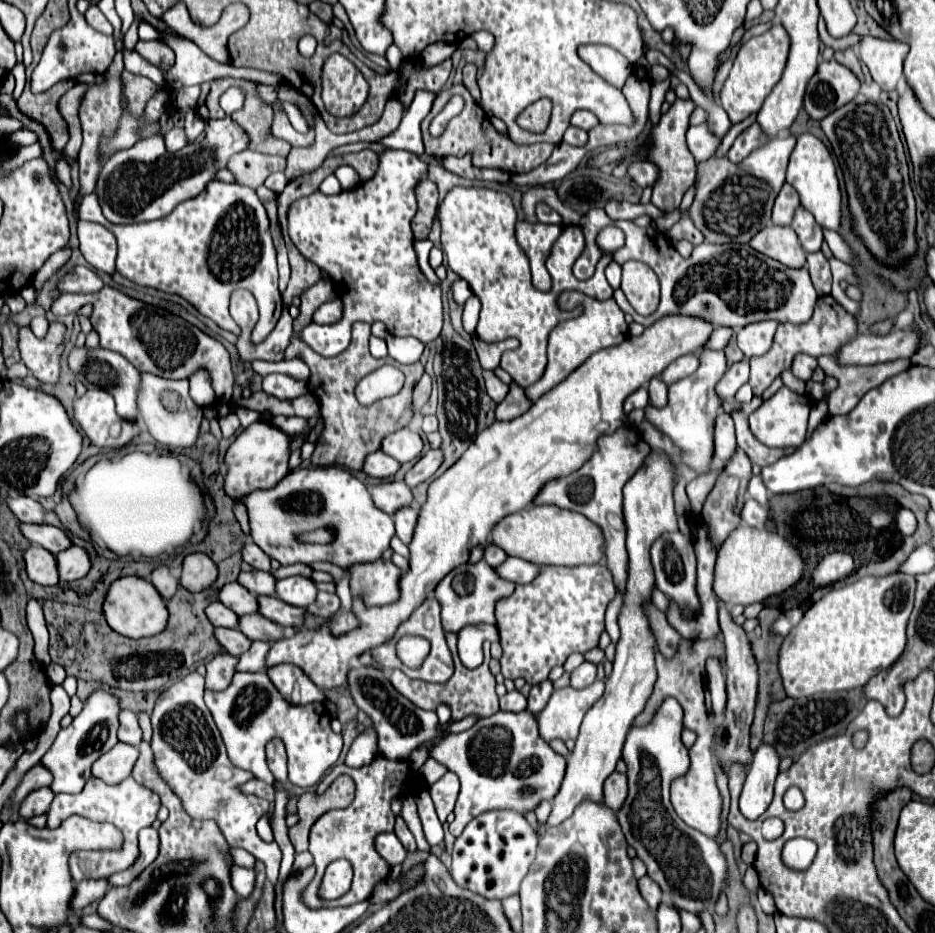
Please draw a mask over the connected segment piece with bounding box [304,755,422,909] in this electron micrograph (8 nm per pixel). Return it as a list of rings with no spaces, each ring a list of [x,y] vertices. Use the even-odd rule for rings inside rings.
[[[378,755],[372,763],[364,765],[364,767],[348,767],[346,763],[340,763],[336,767],[332,767],[332,771],[318,783],[318,793],[322,793],[330,783],[334,782],[339,775],[350,775],[356,783],[356,799],[350,807],[346,809],[334,809],[330,813],[326,813],[324,817],[320,817],[314,823],[314,829],[310,831],[310,853],[314,857],[314,865],[316,865],[316,877],[312,879],[312,883],[306,887],[306,899],[304,903],[308,907],[338,907],[338,905],[352,905],[352,903],[360,903],[366,901],[370,897],[370,893],[374,891],[374,885],[378,885],[378,881],[384,881],[390,873],[390,865],[378,855],[378,851],[374,849],[374,837],[382,831],[394,831],[394,813],[390,809],[390,803],[394,797],[402,797],[404,795],[414,795],[414,791],[420,791],[420,775],[412,769],[410,761],[390,761],[388,757]],[[336,859],[348,859],[352,863],[354,869],[354,881],[352,887],[346,895],[342,895],[340,899],[320,899],[318,891],[322,885],[322,875],[324,875],[324,867]]]

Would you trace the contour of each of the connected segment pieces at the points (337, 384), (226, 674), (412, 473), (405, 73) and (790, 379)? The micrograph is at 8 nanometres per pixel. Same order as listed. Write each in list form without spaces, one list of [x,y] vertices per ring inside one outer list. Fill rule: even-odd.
[[[354,323],[352,327],[352,341],[348,345],[348,349],[344,353],[340,353],[338,357],[330,357],[324,359],[318,353],[312,353],[310,345],[306,345],[300,337],[294,337],[294,341],[290,341],[290,345],[286,347],[284,359],[294,359],[296,355],[300,355],[306,365],[310,367],[310,379],[308,379],[308,389],[312,389],[310,393],[318,399],[320,403],[320,413],[324,417],[324,431],[320,435],[320,459],[318,465],[342,465],[350,471],[362,471],[364,459],[378,451],[382,445],[382,437],[406,427],[412,417],[414,417],[414,405],[412,405],[412,389],[418,383],[418,379],[424,373],[422,363],[412,363],[412,365],[400,365],[398,361],[394,361],[392,357],[384,357],[384,359],[374,359],[368,351],[368,339],[370,339],[370,325],[368,323]],[[382,365],[394,365],[398,369],[402,369],[402,373],[406,375],[404,387],[400,393],[392,395],[392,397],[384,397],[380,399],[376,405],[360,405],[354,389],[356,383],[372,373],[374,369],[382,367]],[[318,381],[320,381],[320,389],[318,389]]]
[[[228,653],[216,655],[206,665],[206,689],[208,691],[224,691],[232,681],[236,663],[238,663],[238,659]]]
[[[430,449],[408,473],[406,473],[406,485],[408,487],[416,487],[418,483],[430,479],[436,469],[442,465],[442,451],[440,449]]]
[[[410,57],[404,59],[398,73],[400,73],[400,85],[396,89],[396,97],[402,103],[404,111],[410,107],[410,101],[418,89],[428,89],[428,91],[442,91],[444,83],[448,81],[452,71],[452,61],[446,59],[434,67],[424,67],[420,57]]]
[[[784,371],[780,377],[782,377],[782,383],[784,383],[784,385],[786,385],[790,391],[804,395],[804,381],[796,379],[796,377],[792,375],[792,371]]]

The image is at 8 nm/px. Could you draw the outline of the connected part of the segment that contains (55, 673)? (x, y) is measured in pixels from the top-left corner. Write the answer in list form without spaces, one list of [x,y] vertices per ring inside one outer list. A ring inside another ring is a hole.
[[[50,663],[50,665],[46,667],[46,675],[48,675],[48,679],[50,679],[50,683],[52,683],[52,685],[62,683],[62,681],[64,681],[64,677],[66,677],[64,669],[62,669],[58,663]]]

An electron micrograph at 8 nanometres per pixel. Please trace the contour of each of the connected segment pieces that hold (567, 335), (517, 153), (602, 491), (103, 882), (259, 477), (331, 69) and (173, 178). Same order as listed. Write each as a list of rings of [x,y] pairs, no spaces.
[[[566,291],[560,295],[560,303],[570,303],[572,309],[582,305],[582,315],[570,321],[562,321],[560,325],[556,325],[556,329],[550,333],[548,339],[548,367],[544,371],[544,375],[540,377],[538,383],[530,385],[524,389],[526,397],[530,397],[530,401],[540,399],[544,393],[548,393],[550,389],[554,389],[558,383],[562,383],[572,371],[576,371],[592,353],[598,353],[600,349],[608,349],[614,345],[620,345],[626,337],[628,337],[628,323],[624,319],[624,313],[620,311],[620,307],[616,305],[614,299],[608,301],[598,301],[592,297],[582,297],[578,291]]]
[[[476,103],[476,105],[468,105],[466,111],[462,111],[462,117],[454,117],[444,135],[440,137],[432,137],[428,133],[428,121],[422,121],[422,137],[424,137],[424,145],[426,145],[426,153],[432,157],[448,157],[448,155],[456,155],[462,157],[466,153],[472,153],[474,157],[474,167],[492,167],[492,169],[502,169],[508,173],[530,173],[534,167],[542,165],[542,161],[548,161],[548,157],[554,151],[554,145],[550,143],[534,143],[534,145],[516,145],[508,135],[498,133],[492,125],[488,115],[484,113],[484,109]]]
[[[624,427],[618,429],[611,435],[602,435],[598,438],[598,447],[592,453],[590,461],[586,461],[586,465],[582,465],[582,469],[574,471],[570,477],[560,477],[558,481],[548,481],[538,497],[534,497],[534,505],[544,505],[544,503],[552,503],[558,505],[562,509],[570,509],[570,511],[578,511],[582,515],[586,515],[588,519],[592,519],[606,537],[606,559],[608,559],[608,569],[614,575],[614,583],[616,587],[620,587],[624,591],[626,585],[626,527],[624,527],[624,519],[622,519],[622,487],[626,485],[626,481],[644,465],[646,457],[650,455],[650,445],[646,445],[646,441],[638,435],[638,431],[634,427]]]
[[[90,879],[90,881],[76,883],[76,895],[74,895],[74,901],[72,901],[72,909],[74,911],[84,909],[92,901],[102,899],[108,889],[110,889],[108,879]]]
[[[256,421],[248,429],[244,429],[236,441],[230,445],[224,461],[228,465],[228,475],[224,489],[226,493],[236,499],[254,489],[268,489],[276,485],[284,475],[288,475],[288,435],[276,429],[272,423]]]
[[[340,53],[326,59],[322,67],[322,101],[336,117],[354,115],[366,101],[370,85],[356,65]]]
[[[230,117],[220,119],[218,135],[204,137],[198,147],[184,147],[182,153],[168,153],[160,137],[138,141],[130,149],[112,153],[102,167],[96,183],[96,195],[102,203],[104,215],[112,223],[142,223],[166,217],[178,203],[196,197],[202,189],[216,179],[218,169],[226,169],[226,161],[234,153],[248,149],[246,131],[232,123]]]

